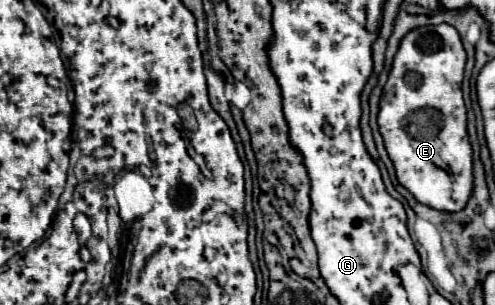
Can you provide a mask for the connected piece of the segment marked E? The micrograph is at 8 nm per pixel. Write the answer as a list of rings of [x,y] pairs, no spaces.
[[[426,25],[410,31],[394,57],[380,99],[378,125],[398,181],[424,205],[456,213],[472,195],[472,145],[466,131],[462,79],[466,51],[452,25]]]

